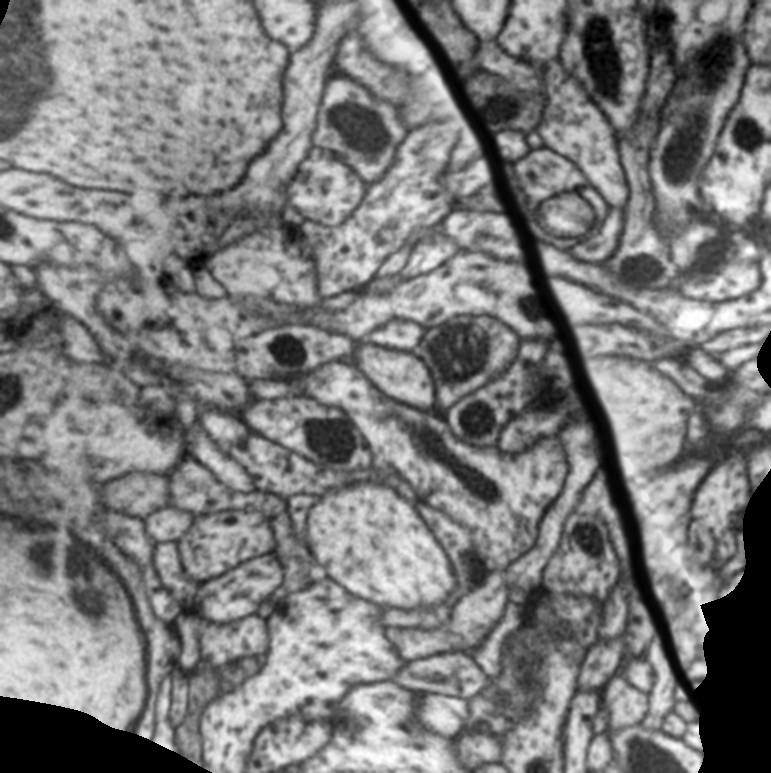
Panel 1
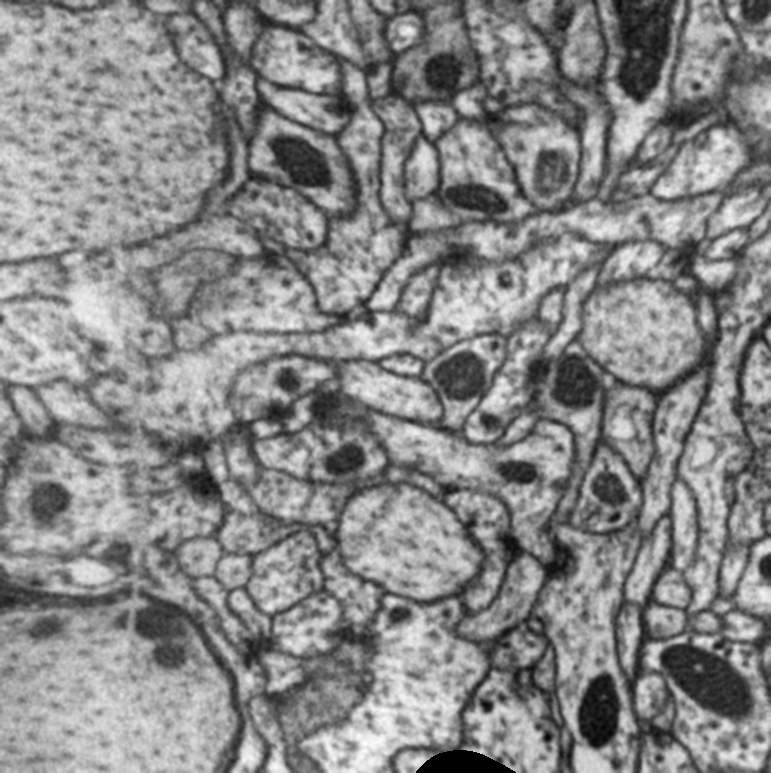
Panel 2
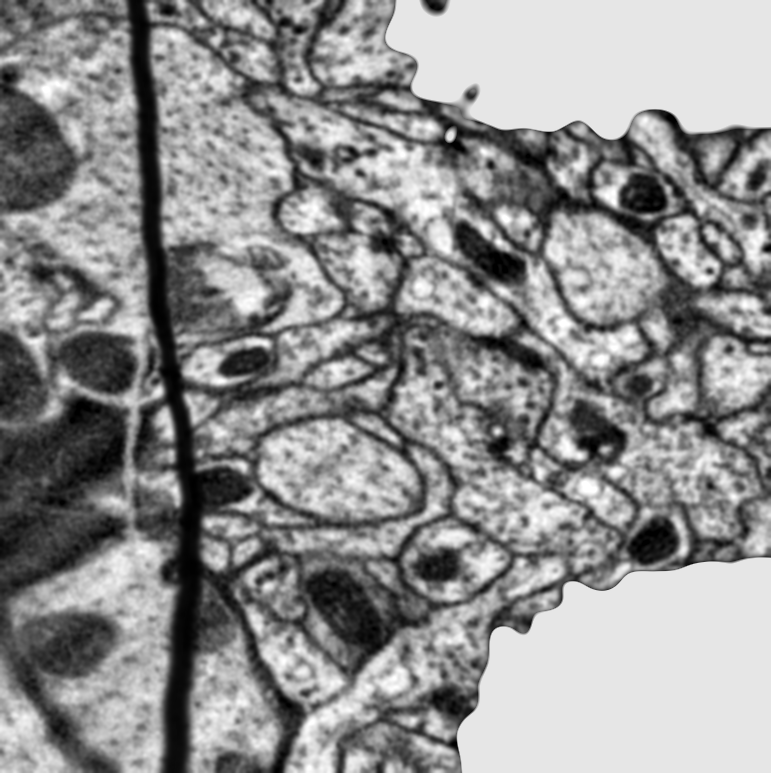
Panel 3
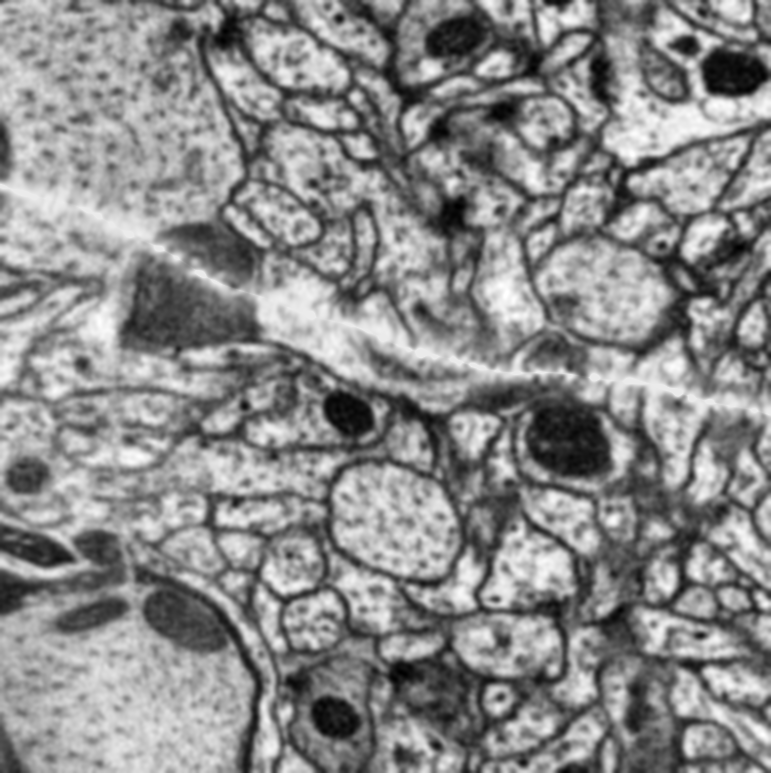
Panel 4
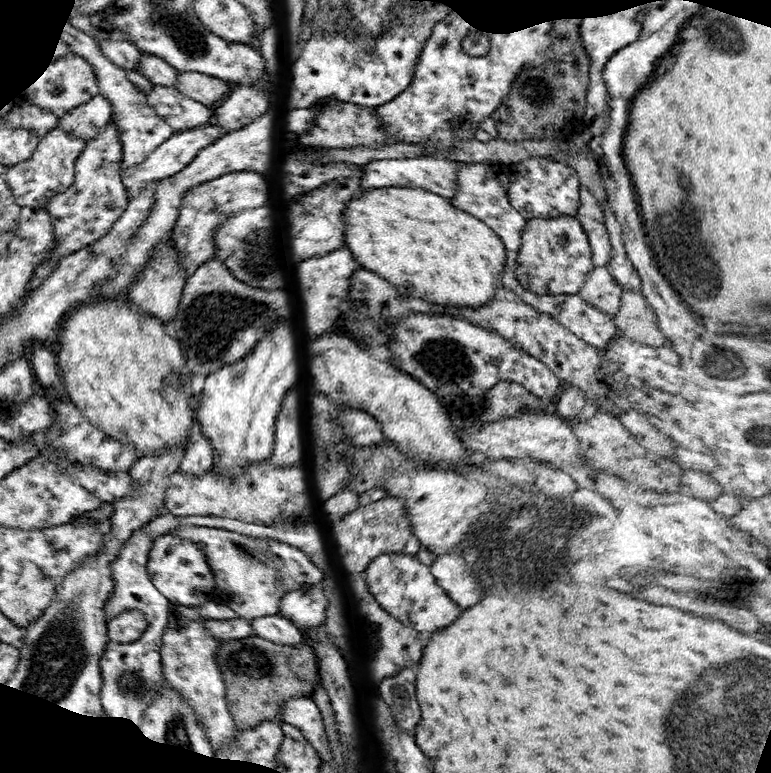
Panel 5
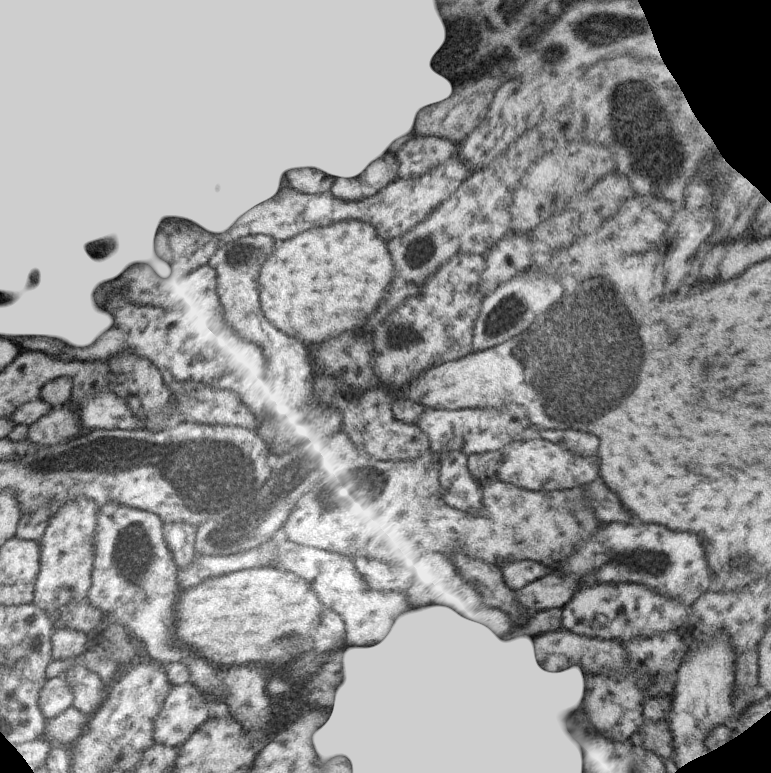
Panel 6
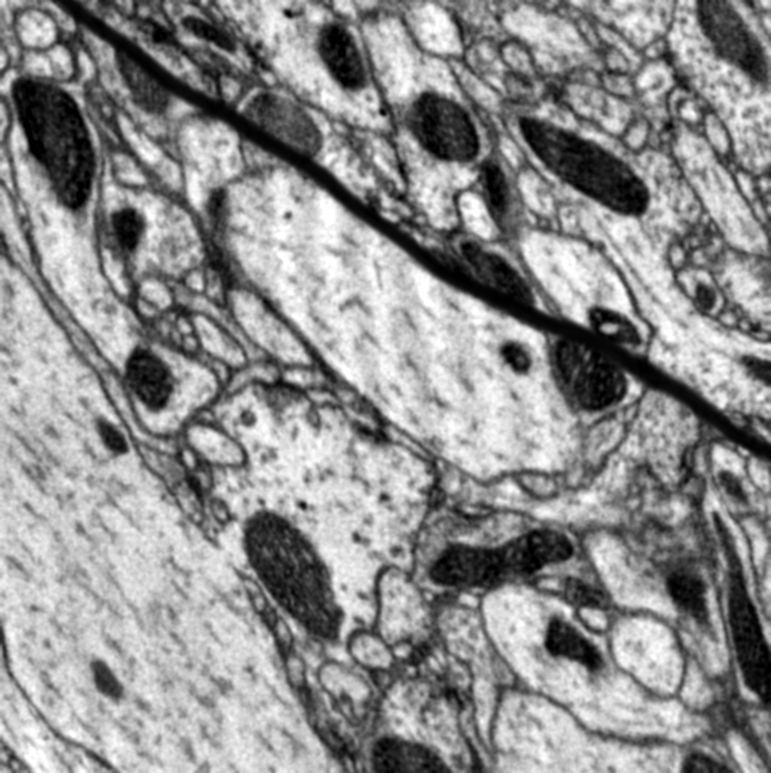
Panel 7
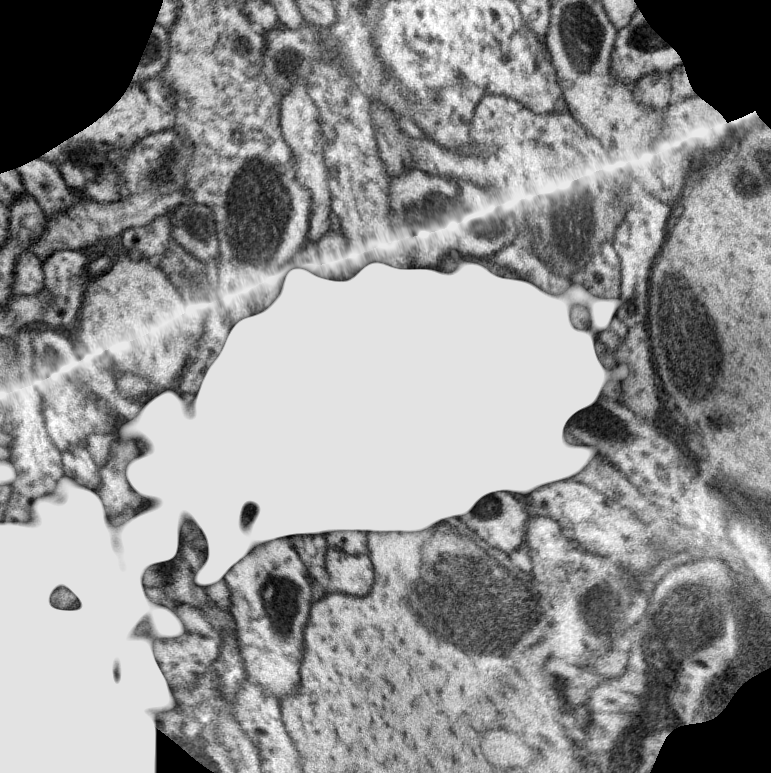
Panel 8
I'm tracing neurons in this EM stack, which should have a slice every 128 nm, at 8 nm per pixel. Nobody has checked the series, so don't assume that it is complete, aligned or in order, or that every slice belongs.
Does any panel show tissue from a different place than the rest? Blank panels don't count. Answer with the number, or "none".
7

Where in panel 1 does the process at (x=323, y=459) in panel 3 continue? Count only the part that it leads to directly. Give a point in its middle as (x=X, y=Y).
(x=376, y=545)

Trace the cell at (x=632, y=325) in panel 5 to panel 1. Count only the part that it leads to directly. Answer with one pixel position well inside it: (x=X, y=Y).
(x=140, y=496)

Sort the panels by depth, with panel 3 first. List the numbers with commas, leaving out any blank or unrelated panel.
3, 8, 6, 4, 5, 2, 1

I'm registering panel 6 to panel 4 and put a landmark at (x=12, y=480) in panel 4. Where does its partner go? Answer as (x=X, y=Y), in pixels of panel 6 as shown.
(x=638, y=87)

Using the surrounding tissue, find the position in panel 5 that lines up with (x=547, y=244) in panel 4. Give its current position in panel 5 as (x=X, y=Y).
(x=176, y=471)

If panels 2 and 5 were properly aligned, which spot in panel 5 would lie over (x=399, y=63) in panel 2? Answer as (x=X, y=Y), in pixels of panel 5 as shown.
(x=310, y=685)

